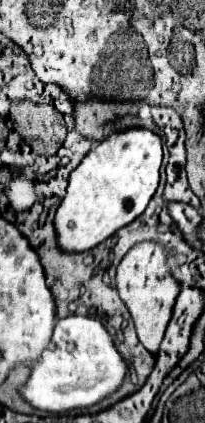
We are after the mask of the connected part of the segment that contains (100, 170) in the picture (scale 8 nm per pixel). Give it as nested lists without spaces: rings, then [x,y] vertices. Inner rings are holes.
[[[149,129],[113,133],[109,139],[97,143],[79,167],[71,171],[67,193],[57,207],[55,233],[61,251],[87,253],[115,231],[135,221],[157,191],[161,159],[161,139]]]

